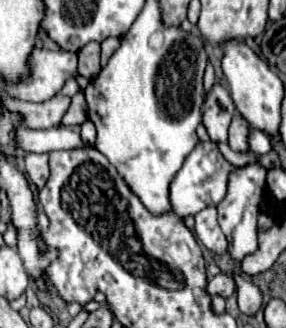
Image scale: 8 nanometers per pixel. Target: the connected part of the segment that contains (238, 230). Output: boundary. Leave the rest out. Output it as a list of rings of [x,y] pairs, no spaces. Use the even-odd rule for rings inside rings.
[[[250,164],[244,168],[236,168],[236,174],[232,174],[228,184],[226,198],[218,204],[218,224],[228,240],[228,254],[234,262],[242,262],[248,254],[254,254],[258,250],[258,228],[256,218],[260,214],[260,196],[266,190],[266,170],[258,164]]]

